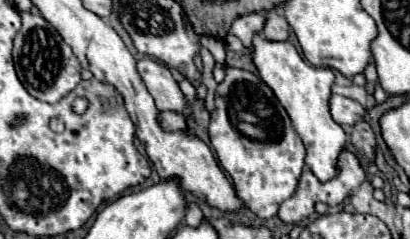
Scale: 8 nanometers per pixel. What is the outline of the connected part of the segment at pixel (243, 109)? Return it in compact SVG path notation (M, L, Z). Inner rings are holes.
M201 35L199 43L205 45L215 61L219 61L225 67L225 79L217 85L215 91L215 109L211 111L209 121L209 137L211 147L217 153L221 169L233 179L237 195L243 199L245 207L259 215L261 219L269 219L277 215L279 205L289 199L299 183L299 177L303 173L303 159L305 159L305 147L301 137L291 125L291 119L283 105L277 101L273 91L267 87L267 83L245 69L235 69L225 65L225 47L219 37ZM241 121L257 123L263 127L263 139L249 139L249 135L243 135L239 125Z

